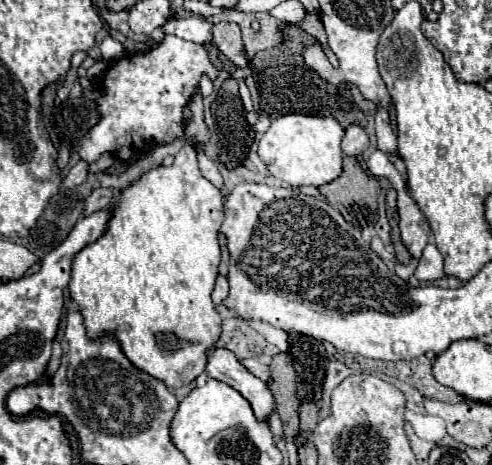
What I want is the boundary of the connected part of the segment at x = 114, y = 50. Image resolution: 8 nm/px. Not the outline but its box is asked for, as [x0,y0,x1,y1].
[101,36,123,62]

